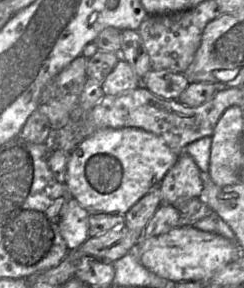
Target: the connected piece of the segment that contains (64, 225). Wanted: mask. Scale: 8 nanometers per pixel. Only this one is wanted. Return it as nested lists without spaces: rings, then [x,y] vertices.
[[[75,198],[62,207],[60,233],[69,250],[80,247],[89,238],[89,212]]]

